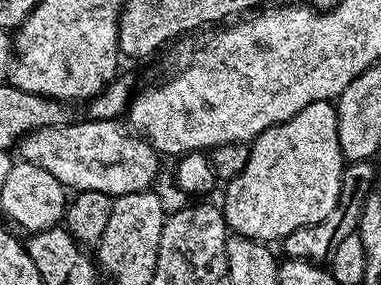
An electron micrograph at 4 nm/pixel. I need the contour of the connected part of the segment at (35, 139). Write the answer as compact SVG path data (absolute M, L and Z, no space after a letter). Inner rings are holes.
M88 118L86 122L71 121L66 125L28 131L17 144L18 158L45 169L45 173L53 173L64 188L75 187L76 192L96 191L118 197L148 190L161 162L153 144L119 119Z

